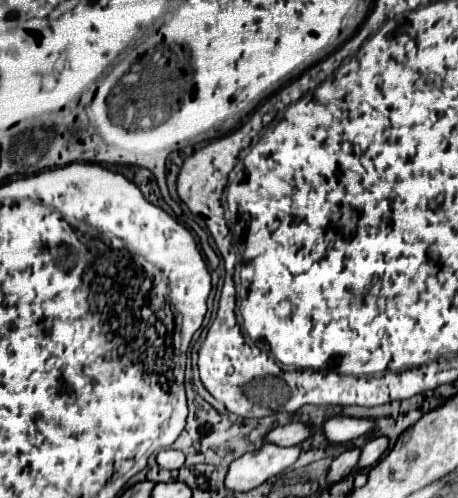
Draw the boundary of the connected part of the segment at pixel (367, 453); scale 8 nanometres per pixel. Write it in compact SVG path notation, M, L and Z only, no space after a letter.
M384 435L370 439L370 441L362 447L362 455L360 455L360 461L358 461L358 469L364 469L364 467L368 467L368 465L376 465L378 459L386 453L388 445L390 445L390 439L384 437Z

